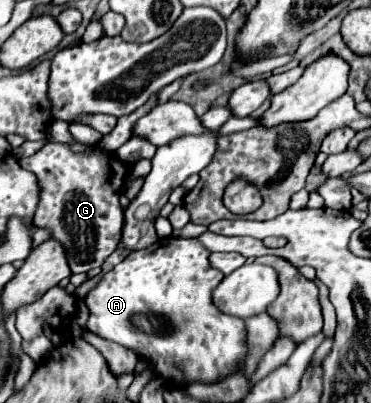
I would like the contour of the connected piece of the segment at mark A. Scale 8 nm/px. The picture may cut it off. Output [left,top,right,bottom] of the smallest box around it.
[82,238,246,386]

